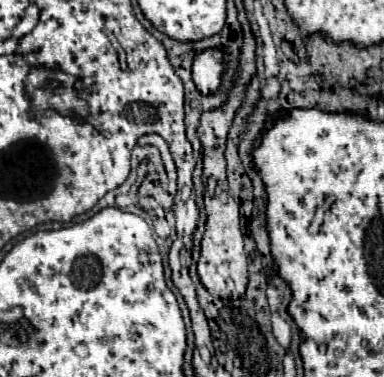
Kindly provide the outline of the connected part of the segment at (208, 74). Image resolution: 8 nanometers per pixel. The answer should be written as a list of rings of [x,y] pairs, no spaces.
[[[213,46],[199,52],[193,60],[193,82],[203,96],[217,94],[221,88],[223,74],[227,72],[227,48]]]

